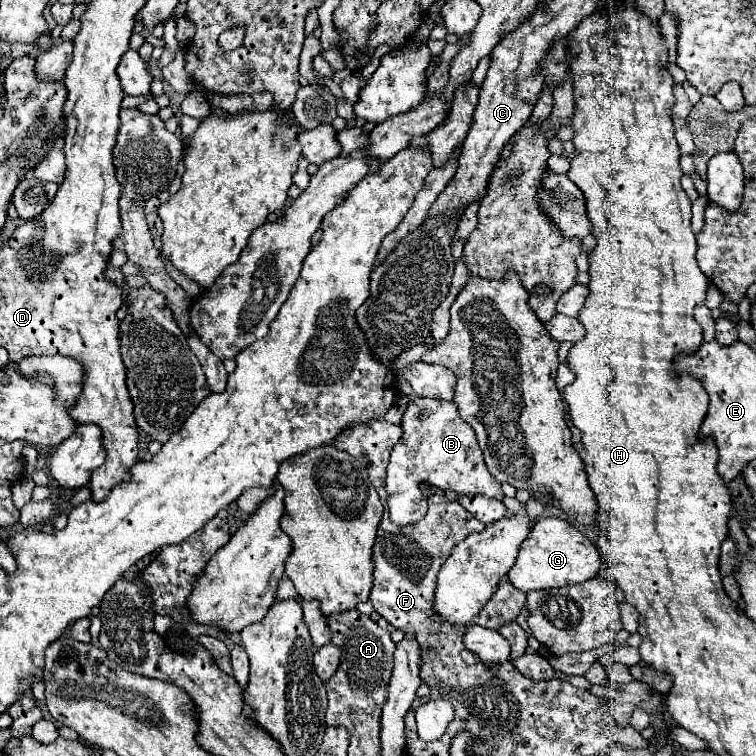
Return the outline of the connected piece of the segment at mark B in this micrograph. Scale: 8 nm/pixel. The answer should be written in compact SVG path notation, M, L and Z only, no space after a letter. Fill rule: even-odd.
M418 397L408 403L408 411L402 417L402 429L404 435L394 445L386 475L392 523L408 525L420 521L426 515L426 499L420 491L420 481L428 481L430 485L440 489L450 489L458 495L480 493L492 499L504 497L500 483L484 465L474 429L466 421L462 421L454 403Z

